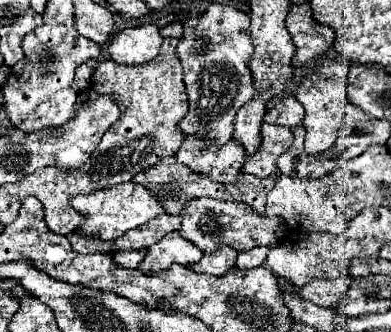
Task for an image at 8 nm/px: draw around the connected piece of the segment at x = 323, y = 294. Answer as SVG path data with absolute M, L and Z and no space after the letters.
M341 275L333 281L329 279L313 279L311 283L307 283L305 287L293 287L301 299L307 299L319 307L337 307L339 299L343 299L345 291L349 289L353 277L351 275Z

